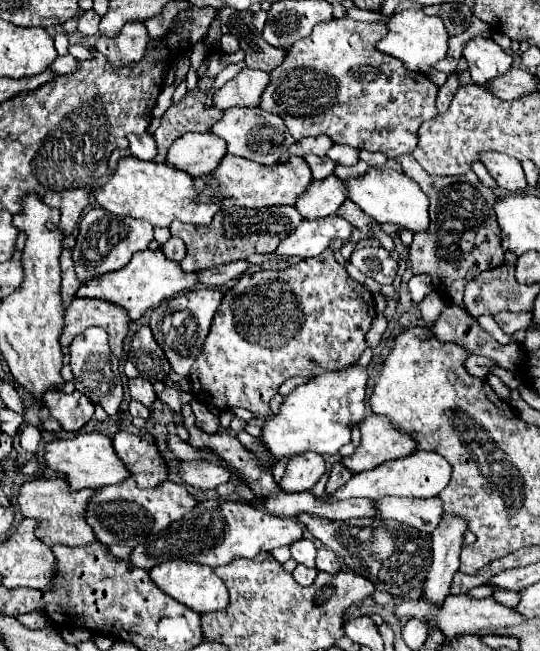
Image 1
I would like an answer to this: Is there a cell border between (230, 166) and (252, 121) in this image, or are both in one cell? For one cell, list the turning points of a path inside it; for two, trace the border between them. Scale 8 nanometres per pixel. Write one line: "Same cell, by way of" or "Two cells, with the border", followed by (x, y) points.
Two cells, with the border (229, 153), (241, 156), (242, 158), (249, 158), (263, 165), (277, 164), (284, 159)

